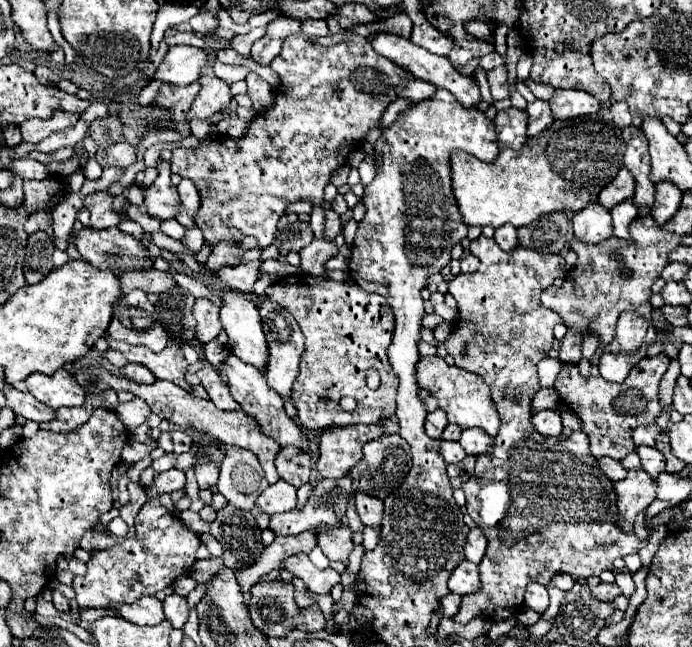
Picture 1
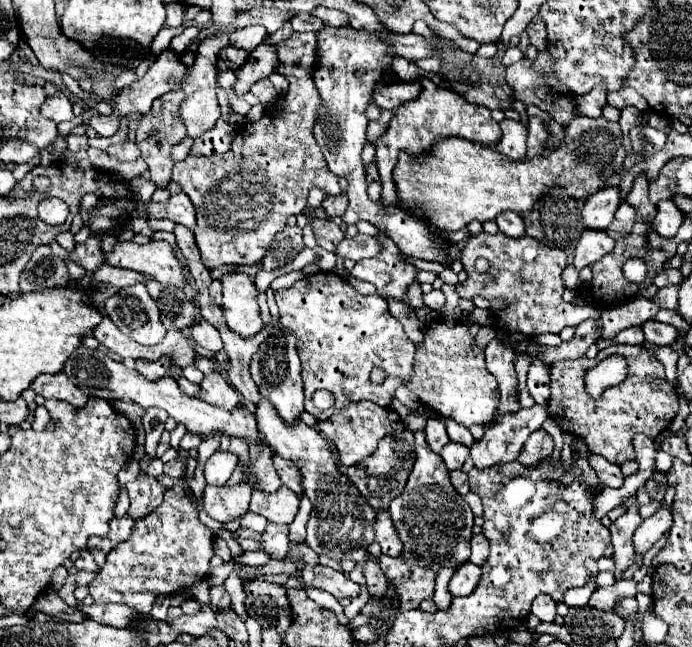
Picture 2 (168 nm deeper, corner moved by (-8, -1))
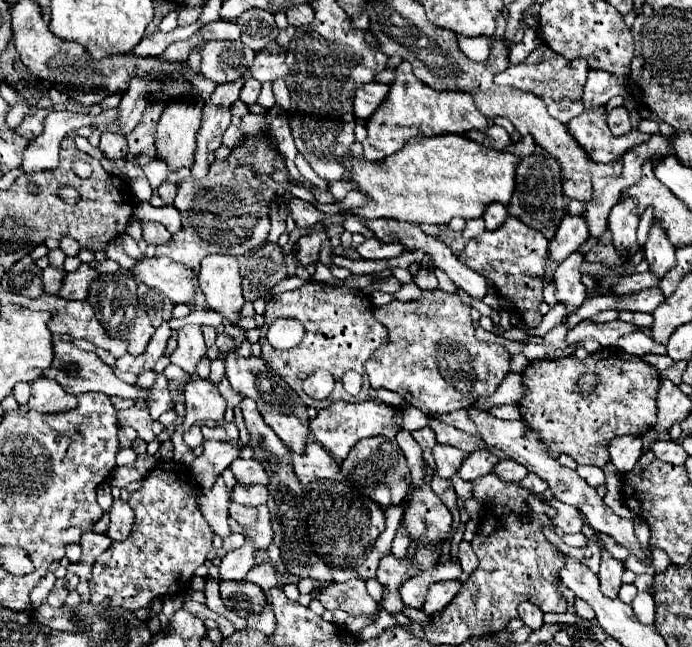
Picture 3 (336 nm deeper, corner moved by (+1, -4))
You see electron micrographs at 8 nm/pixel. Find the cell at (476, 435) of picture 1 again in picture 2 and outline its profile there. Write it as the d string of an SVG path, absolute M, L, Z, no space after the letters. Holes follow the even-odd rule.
M538 403L532 405L530 409L520 409L518 413L506 413L498 422L486 427L484 437L470 447L470 455L474 459L474 465L478 469L484 469L484 467L500 465L500 463L506 463L506 461L516 461L524 441L530 437L532 431L540 429L542 423L548 417L550 417L548 415L548 405L538 405Z

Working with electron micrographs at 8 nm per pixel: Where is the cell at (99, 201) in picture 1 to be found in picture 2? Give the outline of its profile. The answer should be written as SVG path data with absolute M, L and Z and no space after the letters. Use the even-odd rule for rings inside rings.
M94 231L84 243L76 245L76 249L70 253L70 257L80 263L86 271L94 273L96 267L100 267L100 263L104 263L102 257L102 233Z

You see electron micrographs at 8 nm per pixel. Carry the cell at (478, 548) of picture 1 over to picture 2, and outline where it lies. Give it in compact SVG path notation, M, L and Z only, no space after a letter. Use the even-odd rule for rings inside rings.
M478 533L478 535L472 537L470 543L472 543L470 561L472 561L474 565L482 565L482 563L488 559L488 553L490 553L490 543L488 543L488 539L486 539L482 533Z

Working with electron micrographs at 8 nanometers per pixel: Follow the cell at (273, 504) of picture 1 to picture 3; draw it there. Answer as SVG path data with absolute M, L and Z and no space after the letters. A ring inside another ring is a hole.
M231 502L229 516L243 526L243 534L253 542L255 550L267 550L267 546L273 540L271 516L267 506L251 508L251 506L239 506L237 502Z

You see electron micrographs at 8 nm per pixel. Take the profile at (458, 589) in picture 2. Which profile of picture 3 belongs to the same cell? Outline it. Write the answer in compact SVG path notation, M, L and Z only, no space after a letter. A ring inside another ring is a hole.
M445 580L445 582L435 582L429 586L427 600L423 604L423 612L427 616L437 616L459 592L461 582L459 580Z

